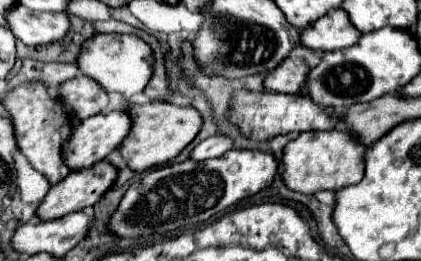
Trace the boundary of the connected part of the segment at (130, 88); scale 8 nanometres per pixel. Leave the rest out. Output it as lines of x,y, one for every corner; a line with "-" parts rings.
101,33
93,37
93,47
89,47
83,57
77,59
77,67
83,75
91,77
99,83
107,93
121,93
131,97
141,93
151,77
151,49
135,35
117,35
117,33

